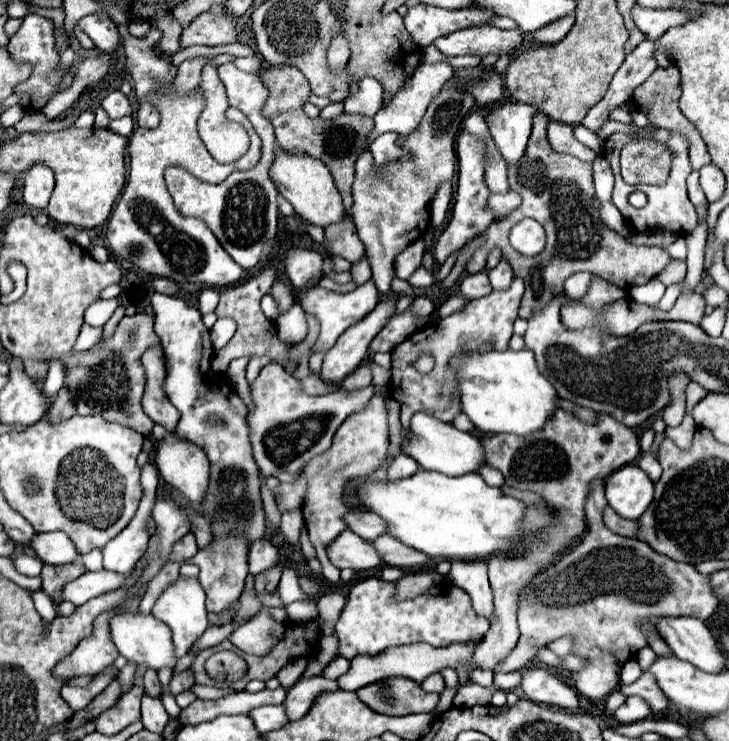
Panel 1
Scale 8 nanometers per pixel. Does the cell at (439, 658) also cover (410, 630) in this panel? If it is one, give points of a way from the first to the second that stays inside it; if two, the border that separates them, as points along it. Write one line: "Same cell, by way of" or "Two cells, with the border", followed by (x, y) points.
Two cells, with the border (361, 654), (377, 655), (378, 653), (383, 653), (386, 649), (409, 644), (430, 644), (432, 647), (444, 648), (459, 642), (471, 640), (479, 642)

